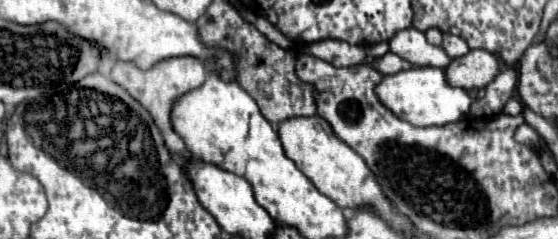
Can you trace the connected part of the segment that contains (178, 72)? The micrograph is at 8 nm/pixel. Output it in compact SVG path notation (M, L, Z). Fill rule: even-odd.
M178 56L178 58L160 60L160 62L156 62L148 70L140 70L132 62L118 60L118 62L114 62L114 66L110 70L110 80L114 80L118 86L122 86L134 100L138 100L150 112L150 116L156 120L156 126L164 134L164 140L166 140L168 150L172 150L176 156L180 156L184 160L192 158L190 152L184 148L184 142L180 140L180 136L176 136L176 132L172 132L170 110L172 110L172 102L178 96L182 96L184 92L188 92L188 90L198 88L200 84L204 84L204 80L206 80L206 68L204 68L202 60L198 60L194 56Z

